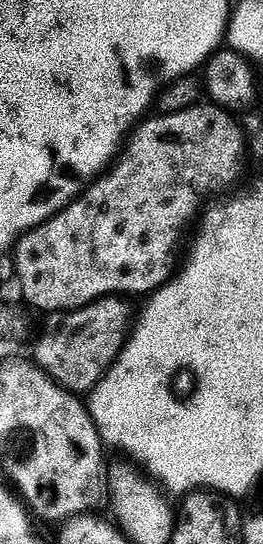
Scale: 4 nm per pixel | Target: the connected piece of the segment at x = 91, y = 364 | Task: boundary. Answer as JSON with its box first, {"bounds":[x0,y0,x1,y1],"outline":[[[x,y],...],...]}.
{"bounds":[33,297,133,397],"outline":[[[119,297],[98,299],[80,311],[64,314],[63,324],[56,335],[43,335],[36,341],[33,356],[35,366],[40,367],[52,382],[76,397],[94,392],[128,340],[133,313],[131,315],[130,309],[123,303],[126,302]]]}

